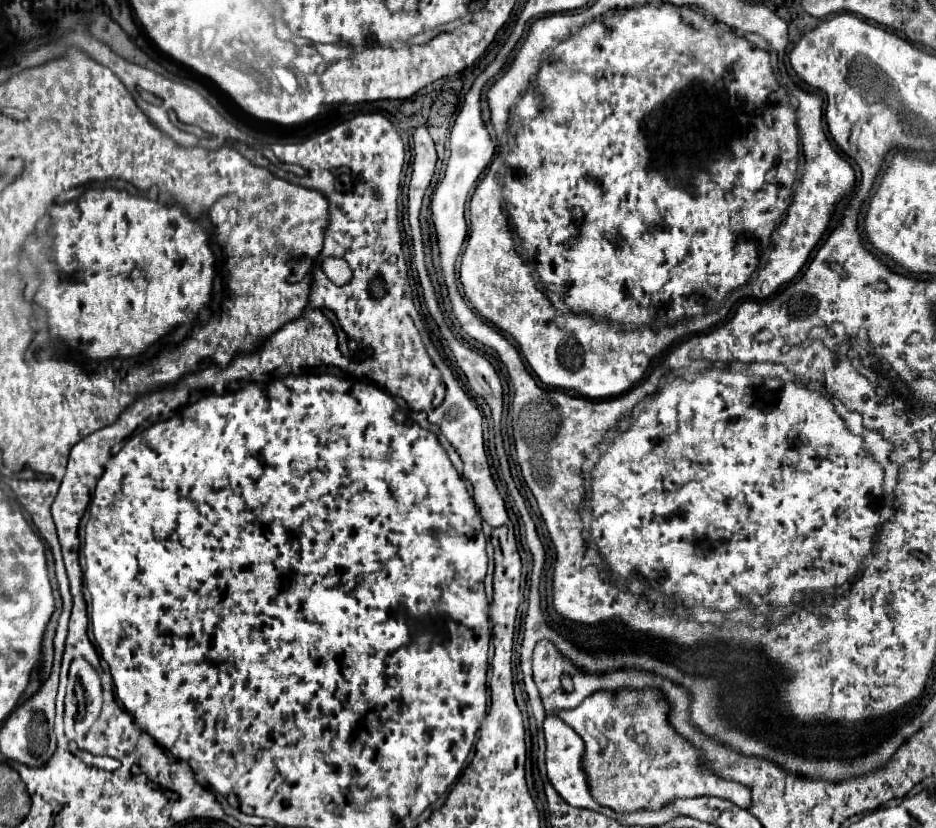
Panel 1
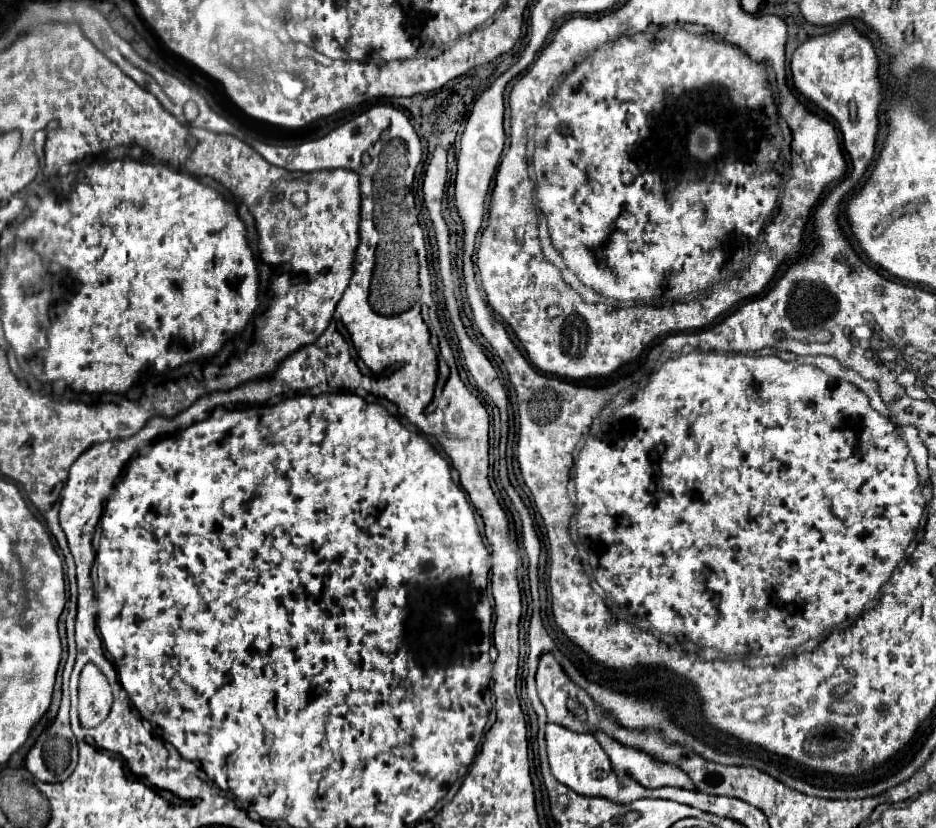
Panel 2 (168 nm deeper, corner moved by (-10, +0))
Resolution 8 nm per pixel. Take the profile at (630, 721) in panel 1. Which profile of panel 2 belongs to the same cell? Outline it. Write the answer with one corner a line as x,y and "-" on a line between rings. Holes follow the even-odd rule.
593,734
597,742
607,752
613,770
619,774
619,780
625,782
627,778
639,782
645,788
661,788
661,786
677,786
695,790
691,786
691,778
679,770
673,762
661,762
651,754
643,754
643,750
633,750
631,746
623,746
615,742
615,738
607,738
605,734

